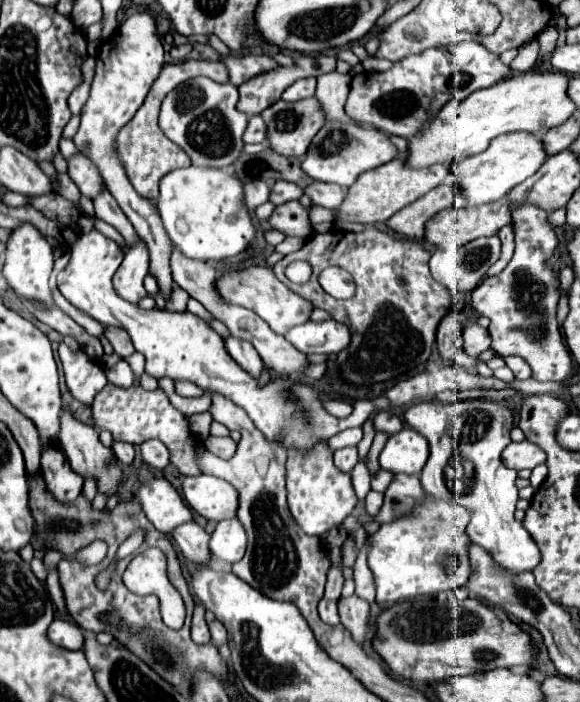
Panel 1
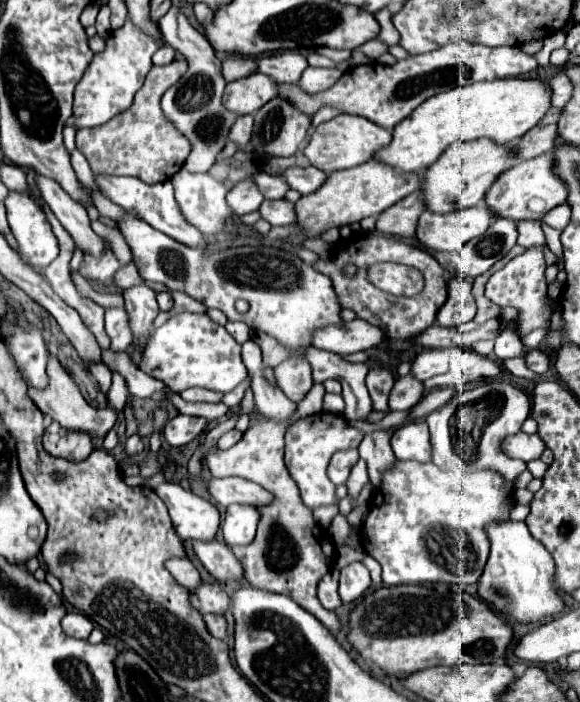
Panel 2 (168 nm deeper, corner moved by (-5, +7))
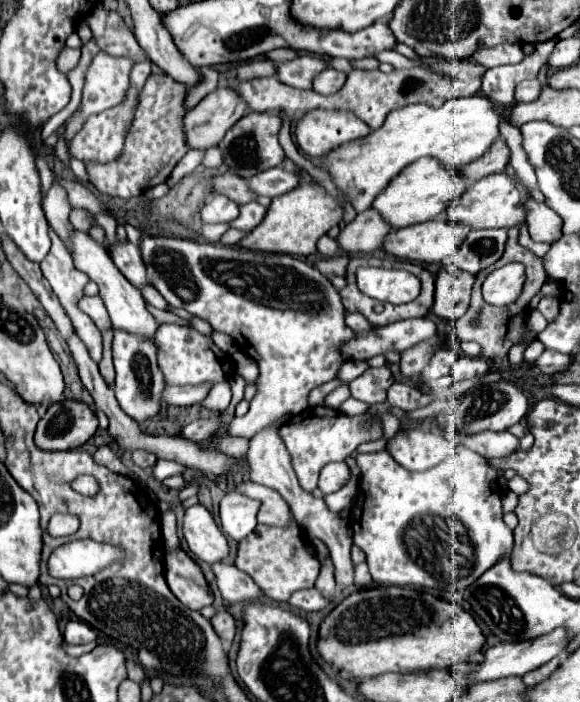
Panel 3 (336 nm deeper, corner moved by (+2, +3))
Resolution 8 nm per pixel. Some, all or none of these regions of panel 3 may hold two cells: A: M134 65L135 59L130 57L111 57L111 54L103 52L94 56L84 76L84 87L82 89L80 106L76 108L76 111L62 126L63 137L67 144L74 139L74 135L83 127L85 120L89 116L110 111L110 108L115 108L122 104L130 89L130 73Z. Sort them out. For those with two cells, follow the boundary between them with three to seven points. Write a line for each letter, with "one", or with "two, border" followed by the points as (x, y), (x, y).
A: one

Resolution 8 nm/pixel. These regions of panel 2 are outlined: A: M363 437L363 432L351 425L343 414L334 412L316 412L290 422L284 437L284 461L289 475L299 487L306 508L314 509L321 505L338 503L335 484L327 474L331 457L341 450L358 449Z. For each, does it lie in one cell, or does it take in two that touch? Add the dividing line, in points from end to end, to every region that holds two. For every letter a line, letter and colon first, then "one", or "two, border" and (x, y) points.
A: one

